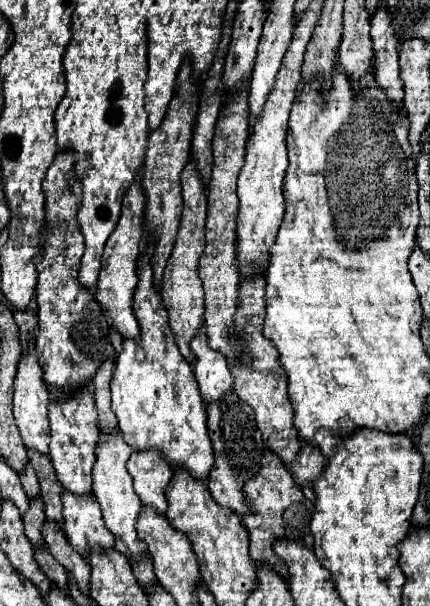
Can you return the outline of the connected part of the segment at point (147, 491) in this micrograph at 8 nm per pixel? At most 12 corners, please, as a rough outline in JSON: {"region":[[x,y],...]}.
{"region":[[152,450],[132,454],[128,472],[144,506],[166,514],[174,476]]}

